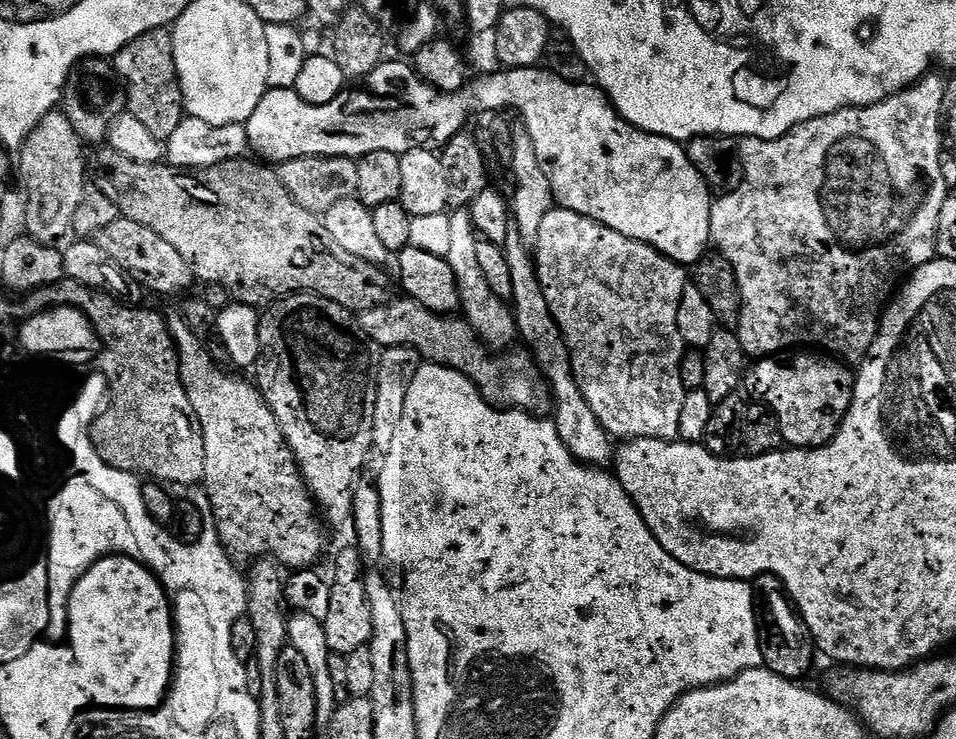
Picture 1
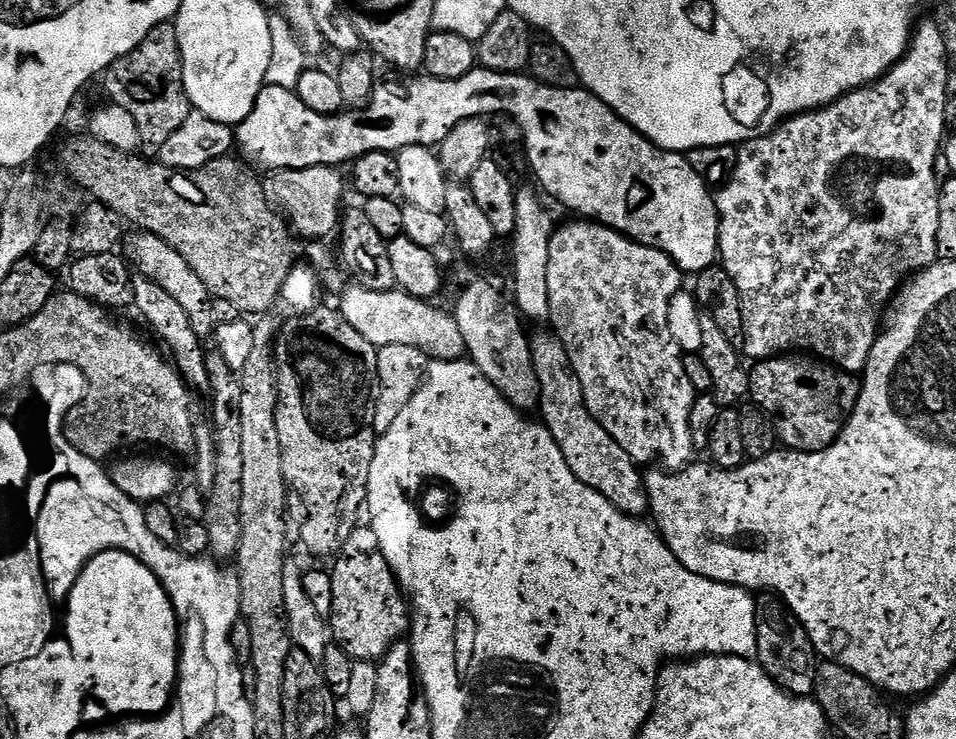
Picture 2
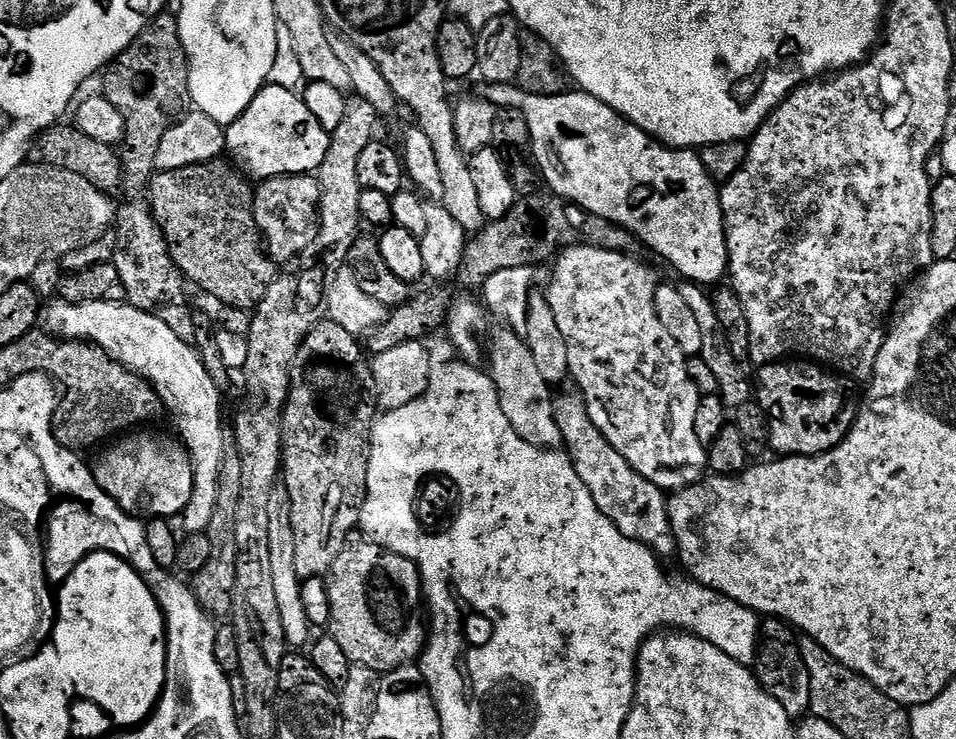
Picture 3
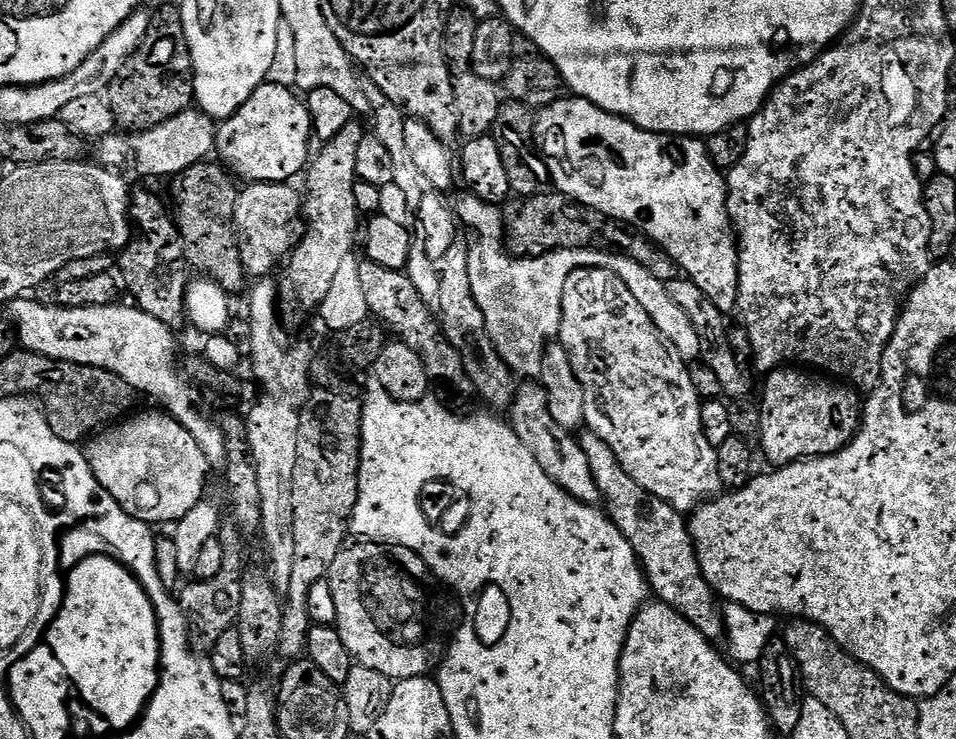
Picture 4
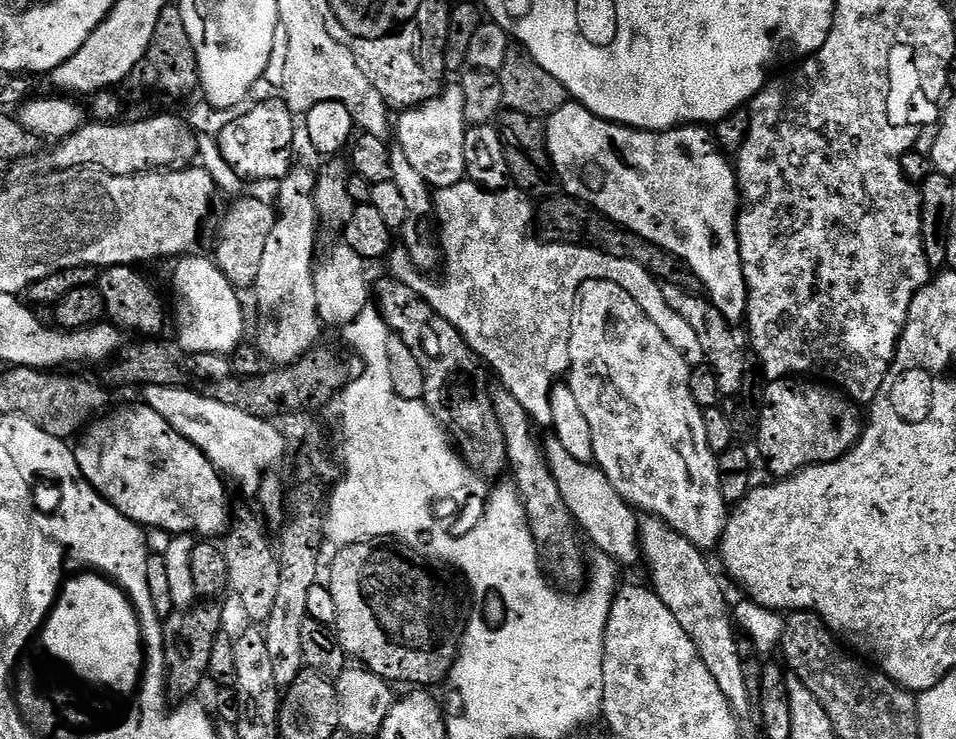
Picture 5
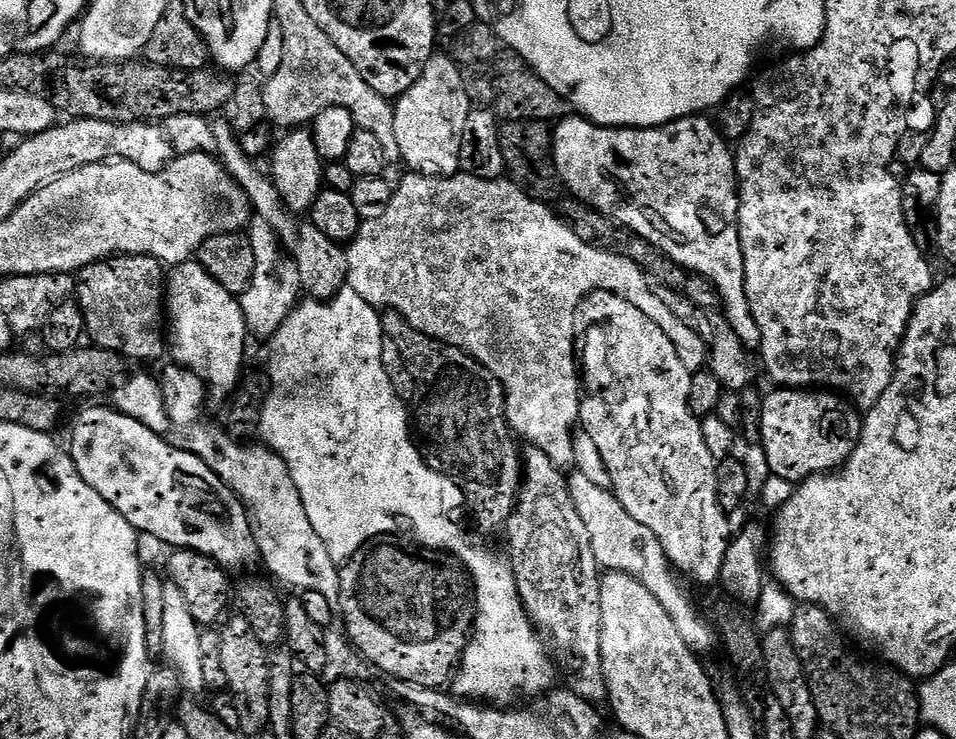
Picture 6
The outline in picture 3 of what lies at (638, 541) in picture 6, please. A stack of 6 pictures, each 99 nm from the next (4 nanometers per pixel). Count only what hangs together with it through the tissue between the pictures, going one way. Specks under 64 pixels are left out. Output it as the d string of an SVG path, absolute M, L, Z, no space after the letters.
M508 326L496 327L500 328L493 330L492 341L489 344L487 341L486 344L486 368L492 377L494 386L498 390L498 402L502 406L502 414L506 414L506 419L509 420L510 426L514 426L518 436L526 442L530 442L539 448L559 449L561 442L558 434L558 422L554 422L553 389L546 382L546 378L542 378L542 374L538 371L538 366L534 363L534 354L530 354L528 342L523 335Z

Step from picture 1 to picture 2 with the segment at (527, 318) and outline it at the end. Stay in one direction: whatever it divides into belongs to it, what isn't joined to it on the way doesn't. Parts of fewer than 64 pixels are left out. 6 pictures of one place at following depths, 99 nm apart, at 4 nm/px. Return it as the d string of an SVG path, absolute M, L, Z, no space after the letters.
M548 332L533 335L530 340L534 374L538 374L540 387L539 419L550 430L554 442L558 442L558 450L562 450L562 458L566 458L566 466L574 470L583 484L598 490L602 498L609 500L627 516L643 517L648 512L648 495L644 489L641 469L590 414L584 401L582 382L578 382L578 374L572 369L563 342L559 336Z

